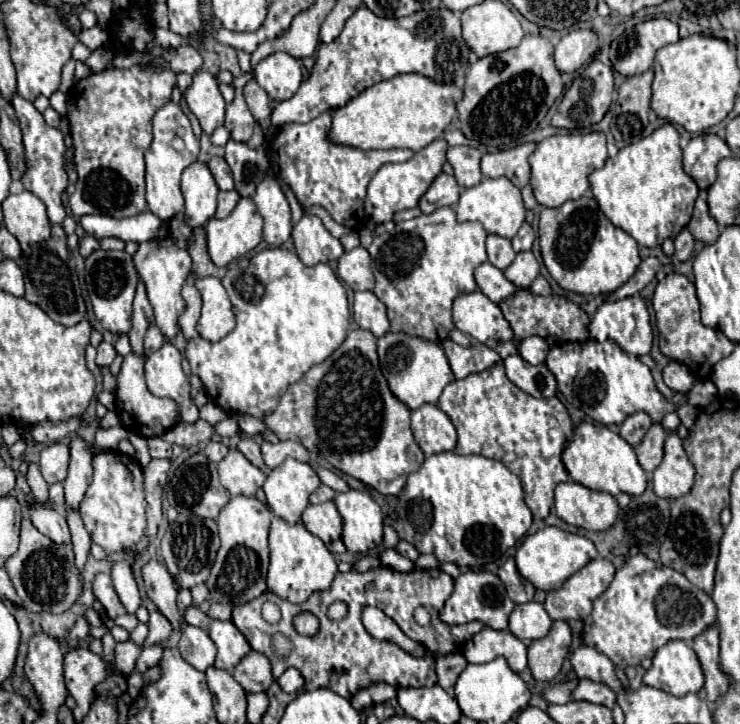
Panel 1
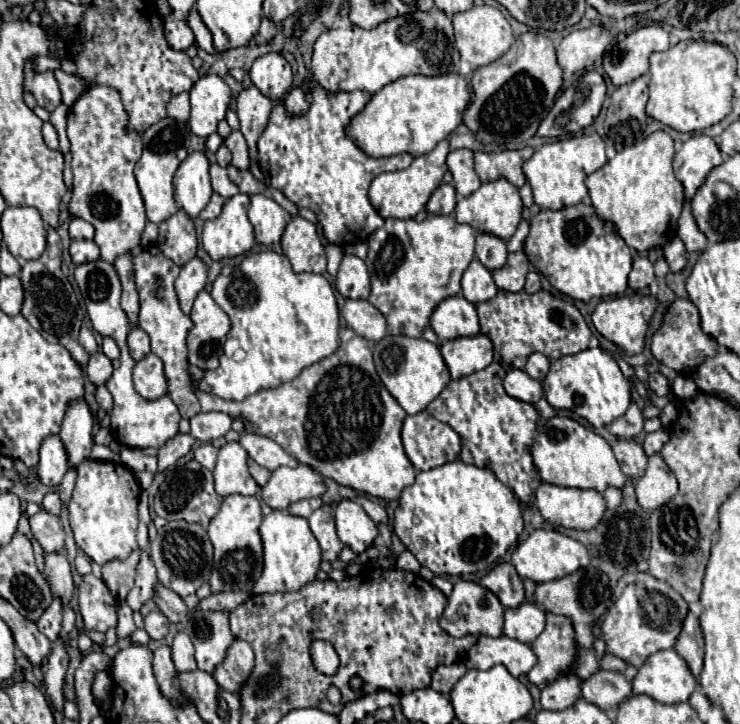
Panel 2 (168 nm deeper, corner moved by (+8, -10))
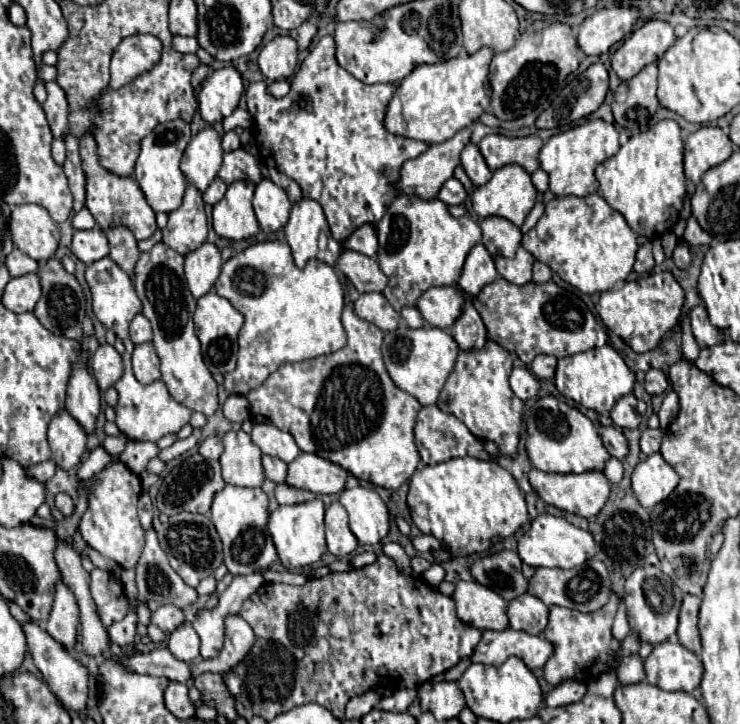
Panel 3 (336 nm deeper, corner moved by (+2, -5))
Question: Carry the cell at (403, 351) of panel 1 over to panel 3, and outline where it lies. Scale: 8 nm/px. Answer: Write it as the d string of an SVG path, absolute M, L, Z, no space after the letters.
M398 327L392 333L386 333L382 355L386 369L392 377L392 381L412 397L416 397L422 405L434 405L446 377L454 369L454 361L458 357L458 343L450 333L444 329L432 327L432 329L410 329L410 327Z

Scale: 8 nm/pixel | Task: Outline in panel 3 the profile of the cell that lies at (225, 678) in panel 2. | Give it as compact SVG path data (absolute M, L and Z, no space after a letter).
M228 615L224 619L224 627L226 627L226 637L220 655L214 659L206 659L206 661L202 659L198 663L191 663L192 675L186 682L189 689L194 686L196 677L204 671L224 673L226 669L232 669L250 651L250 645L254 645L254 633L240 615Z

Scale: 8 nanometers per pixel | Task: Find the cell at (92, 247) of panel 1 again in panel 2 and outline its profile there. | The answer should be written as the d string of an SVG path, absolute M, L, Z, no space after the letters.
M72 240L70 256L72 256L72 262L78 266L78 264L84 264L84 262L98 260L100 250L92 240Z

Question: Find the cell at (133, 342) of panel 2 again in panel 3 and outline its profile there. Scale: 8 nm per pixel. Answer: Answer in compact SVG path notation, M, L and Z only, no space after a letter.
M140 313L132 319L130 323L130 339L140 345L140 343L146 343L146 341L152 341L152 327L150 327L150 321L146 321L146 317Z

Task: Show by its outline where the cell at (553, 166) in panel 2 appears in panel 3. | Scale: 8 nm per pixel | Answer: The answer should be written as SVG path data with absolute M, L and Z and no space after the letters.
M588 119L582 125L576 125L568 131L552 135L540 151L540 167L550 175L550 191L554 195L586 197L590 193L596 193L600 187L594 175L594 169L602 161L612 157L618 149L620 149L620 143L618 143L616 127L602 119Z

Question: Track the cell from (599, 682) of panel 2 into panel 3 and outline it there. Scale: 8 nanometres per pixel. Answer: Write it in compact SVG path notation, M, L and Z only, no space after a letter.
M638 653L628 655L628 657L622 657L622 659L620 659L620 669L616 671L616 675L618 675L618 681L620 681L622 685L640 683L640 681L646 679L644 661L640 659Z

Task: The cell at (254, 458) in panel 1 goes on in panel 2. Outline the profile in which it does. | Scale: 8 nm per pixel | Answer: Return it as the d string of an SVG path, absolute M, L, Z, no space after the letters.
M252 458L248 460L248 468L250 468L250 474L252 474L252 478L258 482L258 486L264 486L264 484L268 482L268 478L270 478L270 472L268 472L268 470L264 470L262 466L258 466L256 462L252 462Z

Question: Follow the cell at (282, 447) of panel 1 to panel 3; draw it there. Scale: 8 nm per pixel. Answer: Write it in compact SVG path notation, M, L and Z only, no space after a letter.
M272 423L254 425L250 435L252 435L252 441L260 447L260 451L264 455L280 457L286 463L294 461L300 455L300 449L298 449L294 437L278 427L274 427Z

